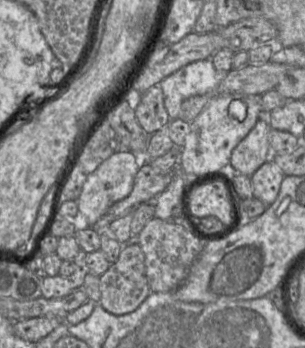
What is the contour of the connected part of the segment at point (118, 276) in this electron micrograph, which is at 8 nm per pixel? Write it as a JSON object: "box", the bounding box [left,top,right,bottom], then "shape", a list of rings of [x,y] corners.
{"box":[99,243,151,315],"shape":[[[139,243],[123,244],[117,261],[99,278],[99,303],[113,315],[135,311],[151,293]]]}

